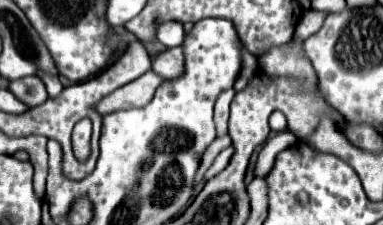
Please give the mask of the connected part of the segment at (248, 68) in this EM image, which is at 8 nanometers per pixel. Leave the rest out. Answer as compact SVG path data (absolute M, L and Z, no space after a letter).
M244 45L240 47L240 53L242 53L242 69L240 69L240 73L238 73L236 81L234 81L234 89L236 91L240 91L250 81L252 73L258 71L258 59Z

